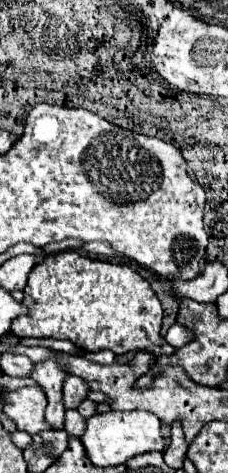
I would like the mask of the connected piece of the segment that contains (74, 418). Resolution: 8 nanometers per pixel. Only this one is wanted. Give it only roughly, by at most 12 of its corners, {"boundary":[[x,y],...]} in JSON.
{"boundary":[[74,409],[66,410],[64,430],[82,436],[86,419]]}

